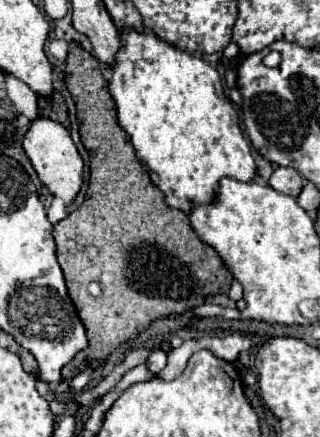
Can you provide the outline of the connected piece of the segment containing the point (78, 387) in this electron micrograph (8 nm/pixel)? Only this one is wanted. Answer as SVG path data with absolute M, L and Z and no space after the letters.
M79 372L79 374L77 374L73 380L71 380L71 392L81 394L81 392L87 388L89 380L91 380L91 376L89 376L87 372Z

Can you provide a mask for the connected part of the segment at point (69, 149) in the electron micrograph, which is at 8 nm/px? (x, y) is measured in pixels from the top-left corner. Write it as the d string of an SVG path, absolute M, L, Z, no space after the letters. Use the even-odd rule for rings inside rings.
M37 118L31 122L23 138L23 150L31 160L39 180L49 188L49 192L53 196L59 196L65 204L69 204L81 190L81 182L83 182L83 160L69 132L59 122L53 122L49 118Z

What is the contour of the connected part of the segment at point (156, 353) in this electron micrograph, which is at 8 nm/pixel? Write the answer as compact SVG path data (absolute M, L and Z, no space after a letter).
M153 350L153 352L149 354L149 358L145 360L145 366L147 366L147 370L149 370L151 374L161 372L161 370L165 368L165 364L167 364L167 354L165 354L163 350Z

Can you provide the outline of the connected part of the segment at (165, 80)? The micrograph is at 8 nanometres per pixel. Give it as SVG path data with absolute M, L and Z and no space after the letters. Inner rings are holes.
M119 30L121 48L111 64L109 94L117 106L119 126L135 146L139 162L147 168L153 184L165 194L171 208L189 212L193 206L207 204L217 192L223 176L249 182L255 174L251 144L240 128L239 116L221 88L219 72L205 60L167 44L153 32Z

